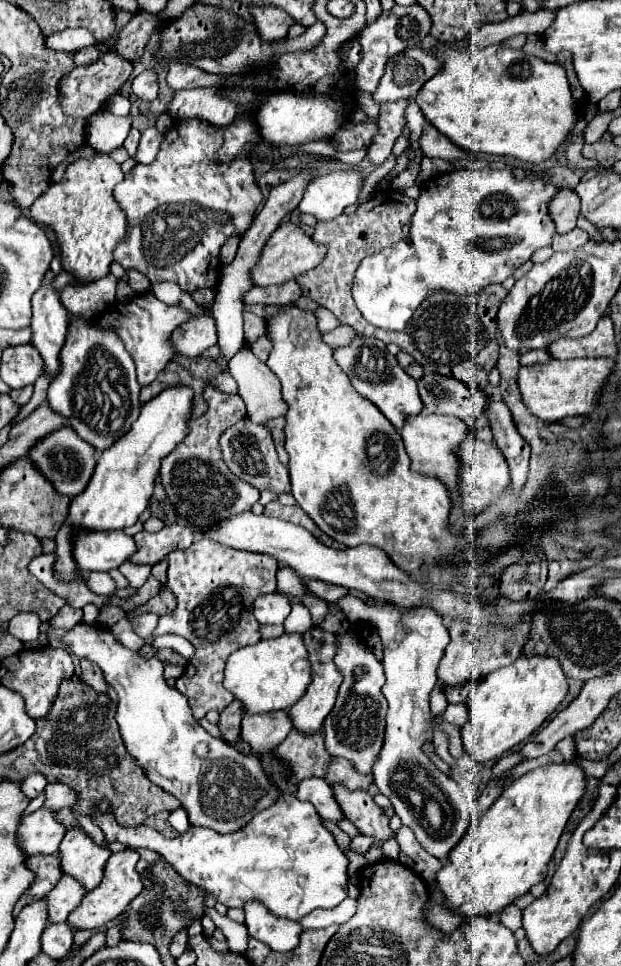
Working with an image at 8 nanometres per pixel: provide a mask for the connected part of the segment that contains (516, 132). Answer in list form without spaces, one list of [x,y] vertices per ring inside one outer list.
[[[456,41],[452,45],[438,42],[433,49],[442,67],[432,79],[422,85],[416,103],[420,105],[426,121],[430,121],[442,135],[446,135],[458,147],[472,153],[510,155],[520,161],[540,163],[556,153],[558,145],[568,137],[568,133],[576,125],[578,111],[562,65],[546,63],[542,59],[528,59],[524,51],[510,49],[504,45],[470,49],[462,41]]]

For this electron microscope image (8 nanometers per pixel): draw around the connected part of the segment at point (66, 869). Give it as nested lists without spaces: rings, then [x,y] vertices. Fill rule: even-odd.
[[[70,829],[60,843],[58,857],[62,873],[74,877],[90,891],[102,881],[110,851],[108,847],[98,847],[84,829]]]

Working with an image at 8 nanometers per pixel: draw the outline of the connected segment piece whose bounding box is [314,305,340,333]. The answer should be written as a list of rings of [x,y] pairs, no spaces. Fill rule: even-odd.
[[[322,305],[314,311],[314,315],[316,315],[316,321],[318,321],[318,329],[320,329],[320,333],[326,333],[328,329],[334,329],[336,325],[340,325],[338,319],[336,319],[326,307],[322,307]]]

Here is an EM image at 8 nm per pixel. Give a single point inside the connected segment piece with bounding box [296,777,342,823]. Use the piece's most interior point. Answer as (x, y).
(317, 791)

